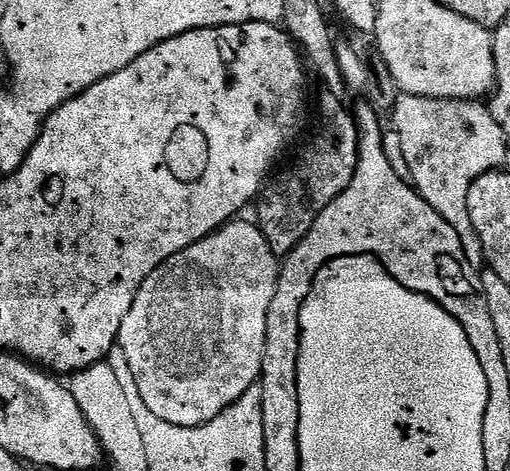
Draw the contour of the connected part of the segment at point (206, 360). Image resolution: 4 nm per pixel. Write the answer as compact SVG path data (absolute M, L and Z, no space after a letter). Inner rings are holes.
M245 220L234 221L231 225L226 225L223 229L218 229L215 233L210 233L207 237L202 237L199 241L192 242L187 249L182 249L179 253L172 254L163 265L156 266L154 270L151 268L143 276L138 288L134 291L130 304L127 305L125 313L122 314L122 320L118 322L116 345L119 350L122 348L122 357L126 360L126 369L130 372L131 379L134 380L134 385L132 385L133 392L138 393L140 399L144 399L144 407L148 407L148 411L152 411L152 415L156 415L156 419L164 419L164 423L183 425L184 427L203 425L204 422L211 421L213 417L224 412L231 403L242 397L259 380L260 342L263 340L266 328L262 284L265 283L266 272L270 269L270 253L266 249L269 249L268 243L264 239L256 239L252 227ZM202 281L206 284L207 295L210 296L210 326L206 329L204 322L194 321L191 323L190 329L182 329L180 322L166 321L166 316L173 311L174 305L182 305L186 301L188 308L194 309L197 307L198 297L194 294L194 289L200 288Z

